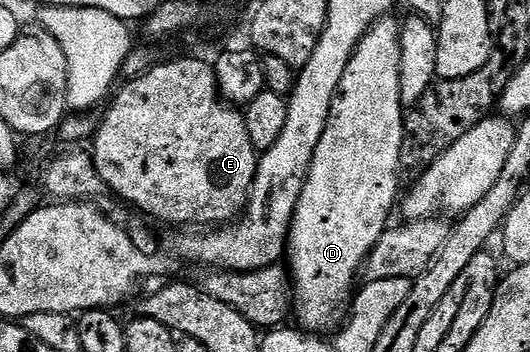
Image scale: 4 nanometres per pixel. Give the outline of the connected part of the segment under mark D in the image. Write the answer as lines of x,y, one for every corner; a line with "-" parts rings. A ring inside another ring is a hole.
393,18
378,19
365,33
365,37
361,37
349,65
345,65
345,77
341,77
341,85
335,91
325,133
321,133
321,141
317,141
311,168
287,234
285,263
289,268
293,292
293,319
307,333
334,332
346,320
353,299
353,288
356,286
355,275
357,279
367,261
367,254
387,230
387,218
394,207
396,210
401,195
399,154
405,108
401,101
399,73
401,23
398,18

